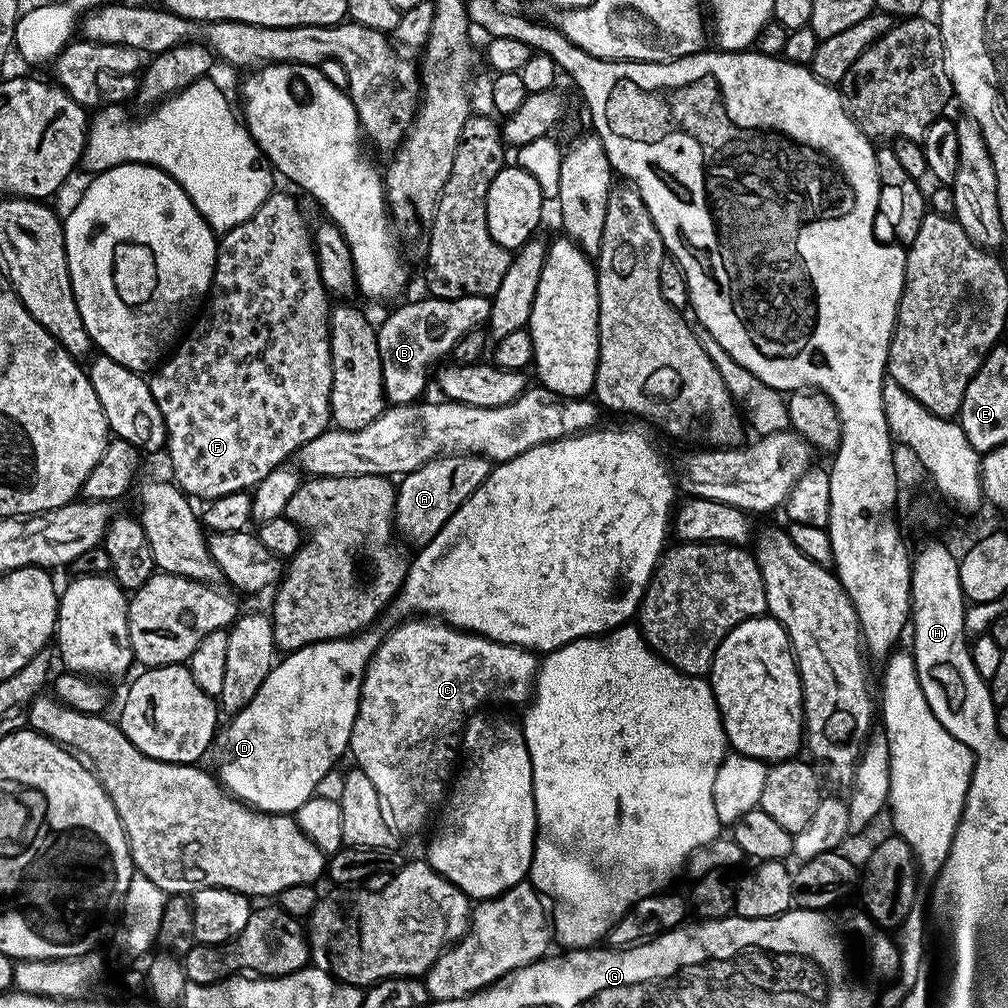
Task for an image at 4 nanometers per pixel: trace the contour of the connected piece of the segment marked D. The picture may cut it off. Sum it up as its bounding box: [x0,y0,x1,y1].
[210,630,381,814]

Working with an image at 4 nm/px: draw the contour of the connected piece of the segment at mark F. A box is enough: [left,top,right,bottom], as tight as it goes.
[148,190,332,502]

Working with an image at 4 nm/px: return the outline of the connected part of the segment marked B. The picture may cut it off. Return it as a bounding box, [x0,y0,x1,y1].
[376,296,492,405]

